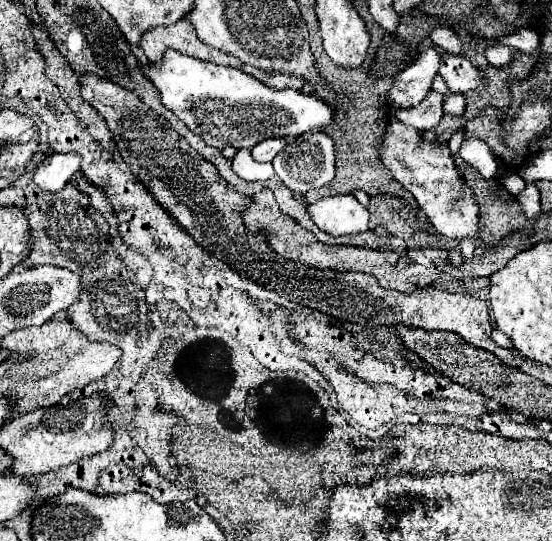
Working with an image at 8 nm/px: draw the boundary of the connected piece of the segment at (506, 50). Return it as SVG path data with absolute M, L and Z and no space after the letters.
M493 45L493 47L489 47L487 51L485 51L485 57L487 57L487 61L491 63L491 65L495 65L495 67L501 67L501 65L507 65L511 59L513 59L513 49L511 47L507 47L507 45Z

